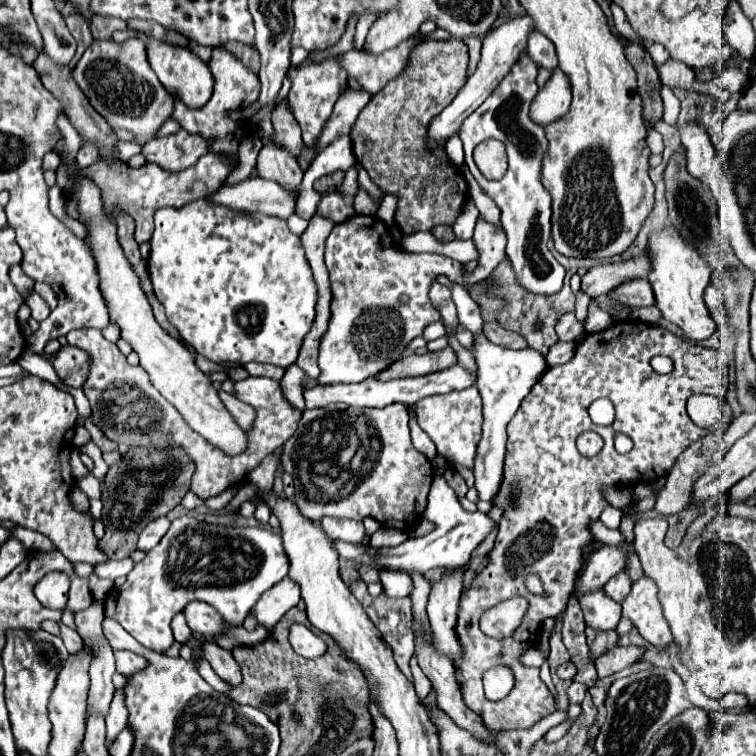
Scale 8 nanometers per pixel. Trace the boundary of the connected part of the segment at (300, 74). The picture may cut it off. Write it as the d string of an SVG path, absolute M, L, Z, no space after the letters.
M307 57L301 65L289 67L287 77L291 79L291 91L287 95L287 105L303 129L305 145L309 149L313 149L317 145L317 139L319 139L327 119L331 117L335 101L339 99L343 87L347 85L347 71L339 65L337 57L327 57L325 61L319 61L319 63L311 61Z

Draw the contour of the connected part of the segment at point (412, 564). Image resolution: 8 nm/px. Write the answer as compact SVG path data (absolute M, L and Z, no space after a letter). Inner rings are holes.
M435 475L433 483L431 483L431 491L429 491L427 497L427 507L423 517L436 524L435 531L431 531L429 535L419 537L419 539L405 541L397 547L377 549L375 553L371 553L373 557L377 557L377 563L383 569L401 569L401 571L415 569L419 573L427 573L433 567L467 565L467 561L469 561L471 553L477 549L477 545L481 541L485 541L487 535L497 529L497 523L487 513L465 511L459 505L459 501L455 497L455 491L445 483L445 479L441 475Z

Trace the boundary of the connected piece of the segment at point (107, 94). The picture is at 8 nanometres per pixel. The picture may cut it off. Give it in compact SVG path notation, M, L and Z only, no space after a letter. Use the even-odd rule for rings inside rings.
M127 39L125 43L115 43L115 41L93 41L89 49L83 53L79 63L73 69L73 77L81 91L87 95L91 105L95 107L97 113L101 113L111 127L121 127L129 129L135 133L137 143L147 143L147 139L153 137L153 133L171 117L173 113L173 97L159 85L159 79L151 73L151 67L147 63L147 53L145 53L145 43L141 39Z

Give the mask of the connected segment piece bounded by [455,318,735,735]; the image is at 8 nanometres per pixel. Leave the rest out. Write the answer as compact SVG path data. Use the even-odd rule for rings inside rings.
M663 318L659 321L659 325L649 325L649 323L641 323L641 321L621 321L603 333L587 335L577 345L575 355L569 363L547 369L547 373L533 385L531 393L523 399L523 405L519 407L515 417L507 425L509 441L507 441L507 457L505 457L505 479L503 479L499 495L495 497L495 503L501 505L505 509L505 513L499 521L499 533L497 533L495 545L489 553L487 567L481 573L477 573L471 587L461 593L457 625L455 625L457 639L463 647L463 657L455 661L455 677L457 677L459 689L461 689L463 701L471 711L475 711L483 719L483 725L495 735L509 731L509 729L531 729L537 721L541 721L543 717L547 717L549 713L555 711L553 695L547 689L547 685L539 679L539 671L533 667L521 665L519 657L527 649L537 647L537 639L539 639L537 633L541 631L543 619L559 615L565 609L569 595L573 593L575 573L579 571L579 565L583 559L583 545L593 543L593 535L589 533L589 521L599 519L603 507L607 507L607 501L601 495L601 485L605 485L605 483L635 485L641 481L653 483L653 479L665 477L669 473L679 454L693 441L705 437L710 429L715 428L722 432L722 424L719 422L713 423L711 427L697 427L687 417L685 401L687 401L687 397L691 397L695 393L707 393L707 395L717 397L720 402L724 402L729 387L729 368L735 366L735 349L727 351L727 343L723 343L721 349L713 349L713 347L705 345L709 339L702 341L700 345L689 343L689 341L681 339L683 331L677 325ZM653 355L669 355L675 363L675 369L667 375L653 373L653 369L649 365ZM599 397L611 399L617 409L615 421L609 427L593 425L593 421L589 419L589 413L585 415L585 407L589 409L589 405ZM583 431L595 431L605 441L605 447L593 459L581 457L575 447L575 439ZM617 433L623 433L633 439L635 447L631 453L621 455L615 451L613 439ZM531 573L541 579L543 589L547 591L545 597L529 593L527 587L523 585L525 577ZM515 595L521 595L529 601L527 615L525 615L523 623L519 625L519 629L507 639L491 639L487 635L481 635L479 617L483 615L483 611L487 611L489 607L497 605L499 601L511 599ZM499 663L513 669L515 687L505 699L489 701L483 691L483 673Z

